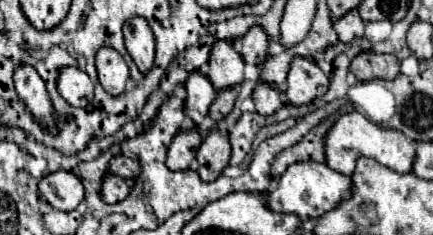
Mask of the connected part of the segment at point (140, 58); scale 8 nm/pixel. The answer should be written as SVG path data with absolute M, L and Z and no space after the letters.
M132 18L124 24L126 50L140 72L150 72L154 64L154 34L144 18Z

